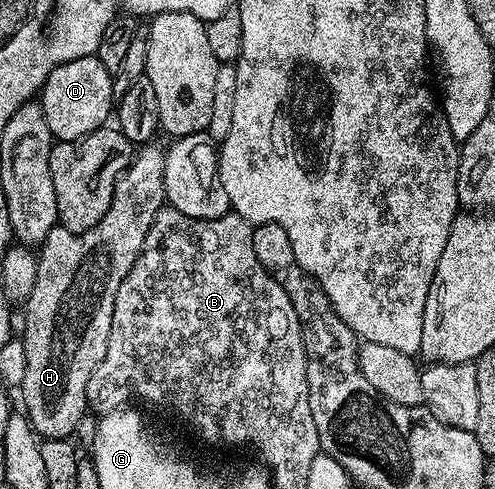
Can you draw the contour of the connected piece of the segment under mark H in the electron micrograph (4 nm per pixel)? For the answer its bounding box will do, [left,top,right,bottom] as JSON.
[18,144,165,439]

